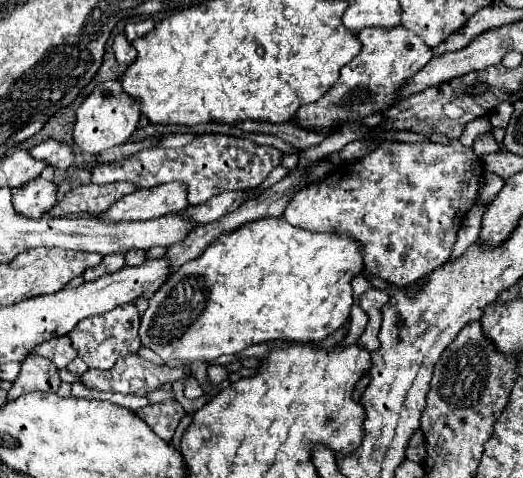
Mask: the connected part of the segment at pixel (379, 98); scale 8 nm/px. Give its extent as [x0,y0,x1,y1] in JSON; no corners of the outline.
[296,26,432,130]

